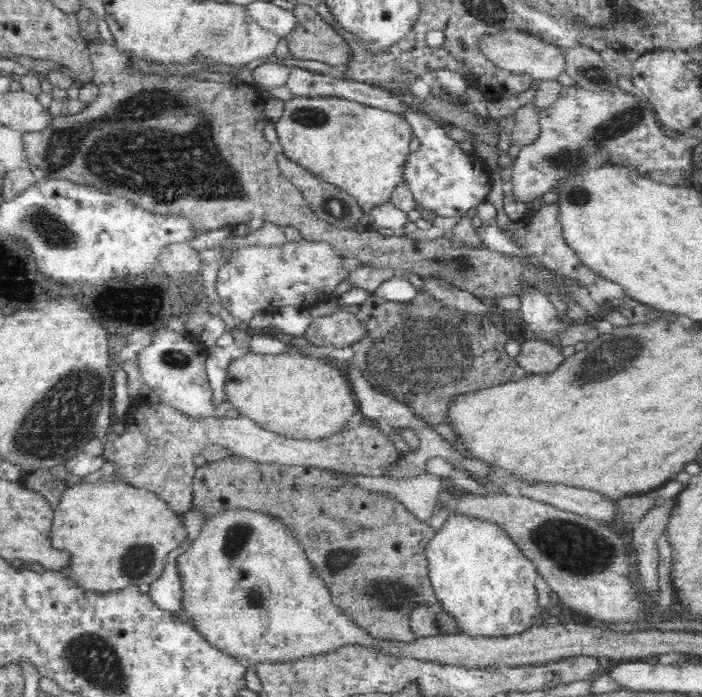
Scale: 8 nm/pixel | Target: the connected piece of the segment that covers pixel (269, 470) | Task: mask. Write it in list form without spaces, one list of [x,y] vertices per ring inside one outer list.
[[[228,456],[222,460],[208,462],[202,467],[198,467],[195,470],[193,478],[193,490],[192,490],[192,508],[202,513],[203,526],[206,525],[211,519],[214,519],[219,513],[226,513],[227,511],[252,511],[268,515],[272,517],[274,521],[284,525],[290,535],[296,539],[308,559],[308,565],[312,567],[314,575],[318,576],[324,581],[329,593],[331,594],[331,601],[334,606],[337,606],[342,613],[348,615],[355,624],[358,624],[361,628],[364,628],[369,634],[372,634],[375,638],[381,640],[398,640],[399,642],[412,642],[416,640],[416,637],[412,635],[410,631],[410,617],[412,610],[418,606],[418,604],[426,604],[430,602],[430,594],[432,594],[432,588],[430,588],[430,579],[428,577],[428,562],[425,556],[426,545],[430,543],[436,536],[437,530],[432,528],[429,521],[421,522],[412,512],[408,511],[394,496],[382,497],[377,492],[362,491],[354,487],[354,484],[350,484],[345,480],[343,473],[335,476],[336,472],[330,470],[322,470],[321,468],[312,468],[311,466],[284,466],[282,464],[257,464],[251,460],[245,458],[238,458],[237,456]]]

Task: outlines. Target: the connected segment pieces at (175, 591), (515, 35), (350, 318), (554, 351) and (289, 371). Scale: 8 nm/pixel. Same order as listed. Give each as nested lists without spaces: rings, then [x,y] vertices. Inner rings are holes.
[[[184,540],[178,548],[175,548],[172,552],[166,556],[164,560],[164,570],[162,574],[156,577],[154,582],[150,583],[147,595],[154,601],[156,606],[159,606],[162,610],[167,610],[173,613],[180,612],[180,581],[178,580],[178,573],[176,573],[176,560],[180,554],[189,547],[189,542]]]
[[[505,31],[496,37],[485,37],[481,41],[483,54],[487,55],[499,68],[522,74],[534,81],[557,80],[567,72],[567,52],[540,41],[522,31]]]
[[[340,309],[330,316],[313,319],[305,337],[315,346],[344,348],[354,344],[366,333],[367,330],[358,320],[357,313]]]
[[[527,335],[527,340],[521,344],[520,352],[515,361],[526,374],[548,374],[558,368],[565,359],[559,343],[534,339]]]
[[[248,352],[228,363],[223,384],[225,402],[237,410],[239,416],[253,420],[264,430],[296,440],[328,438],[342,431],[346,421],[360,411],[353,392],[350,390],[349,382],[339,369],[338,363],[326,358],[321,359],[298,353],[286,355]]]

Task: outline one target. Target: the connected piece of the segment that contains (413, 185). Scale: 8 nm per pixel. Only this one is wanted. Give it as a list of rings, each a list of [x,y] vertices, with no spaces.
[[[415,112],[404,116],[411,124],[413,134],[420,140],[417,150],[409,150],[403,166],[403,182],[412,193],[416,208],[427,210],[438,218],[459,218],[472,215],[492,190],[490,166],[464,152],[459,142],[445,133],[443,128]]]

